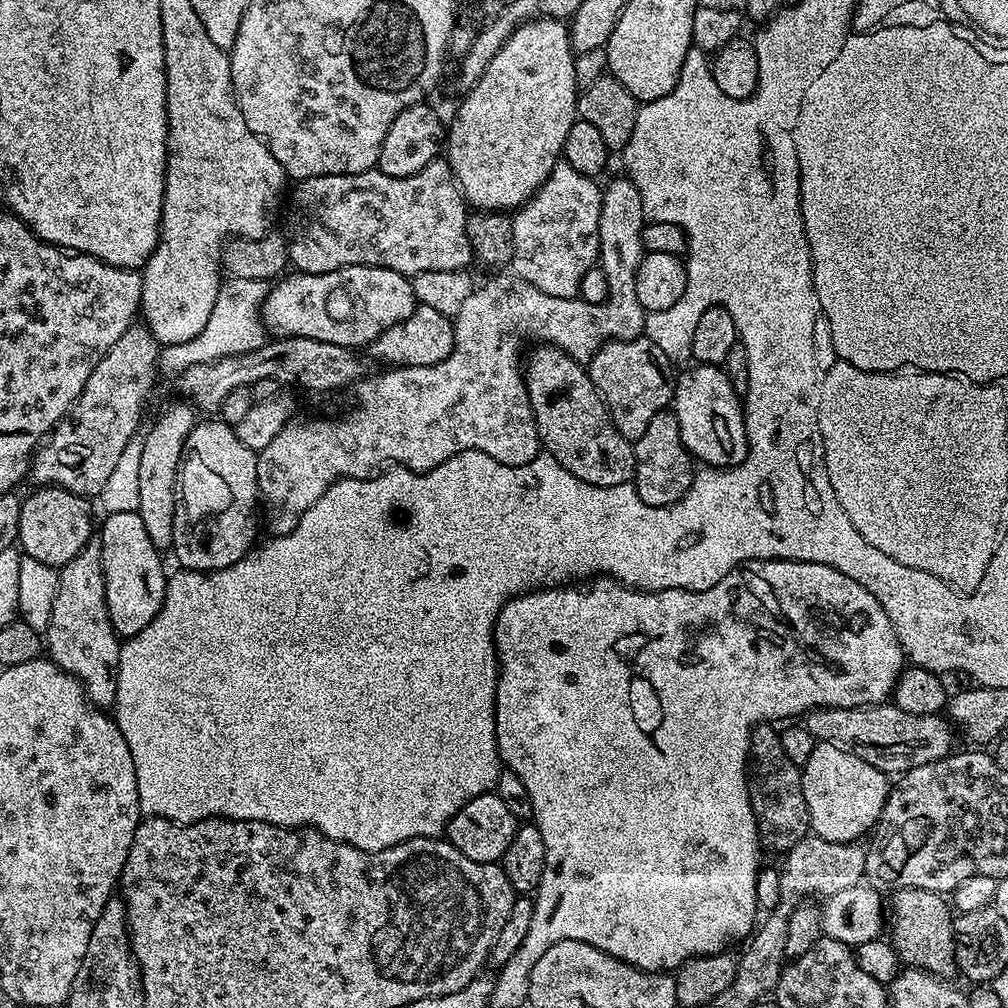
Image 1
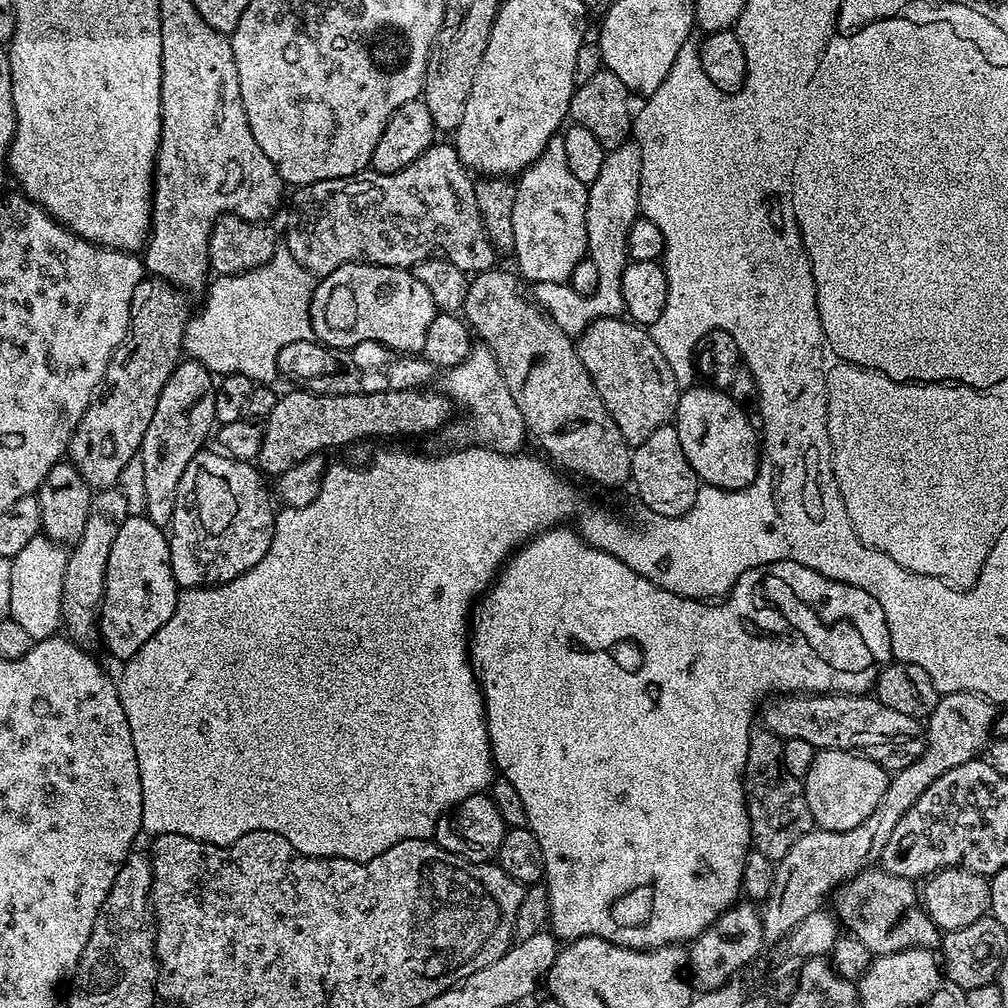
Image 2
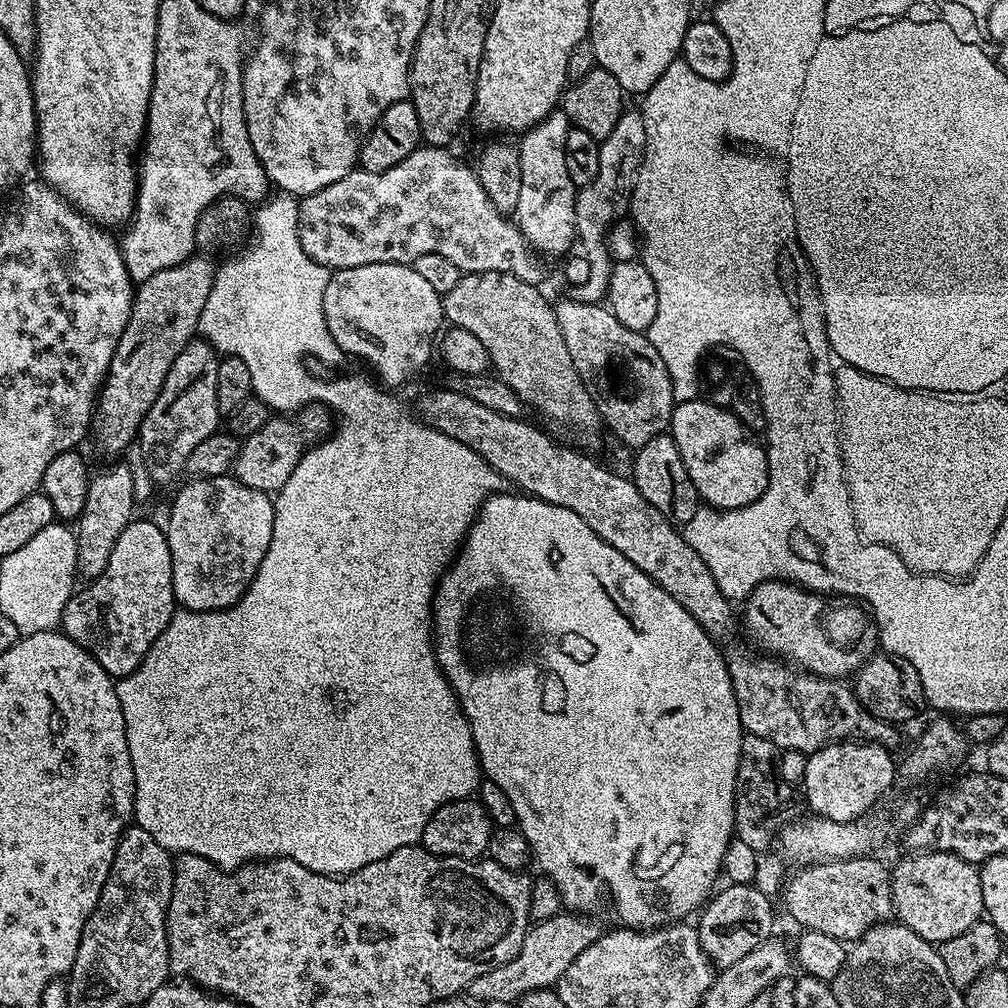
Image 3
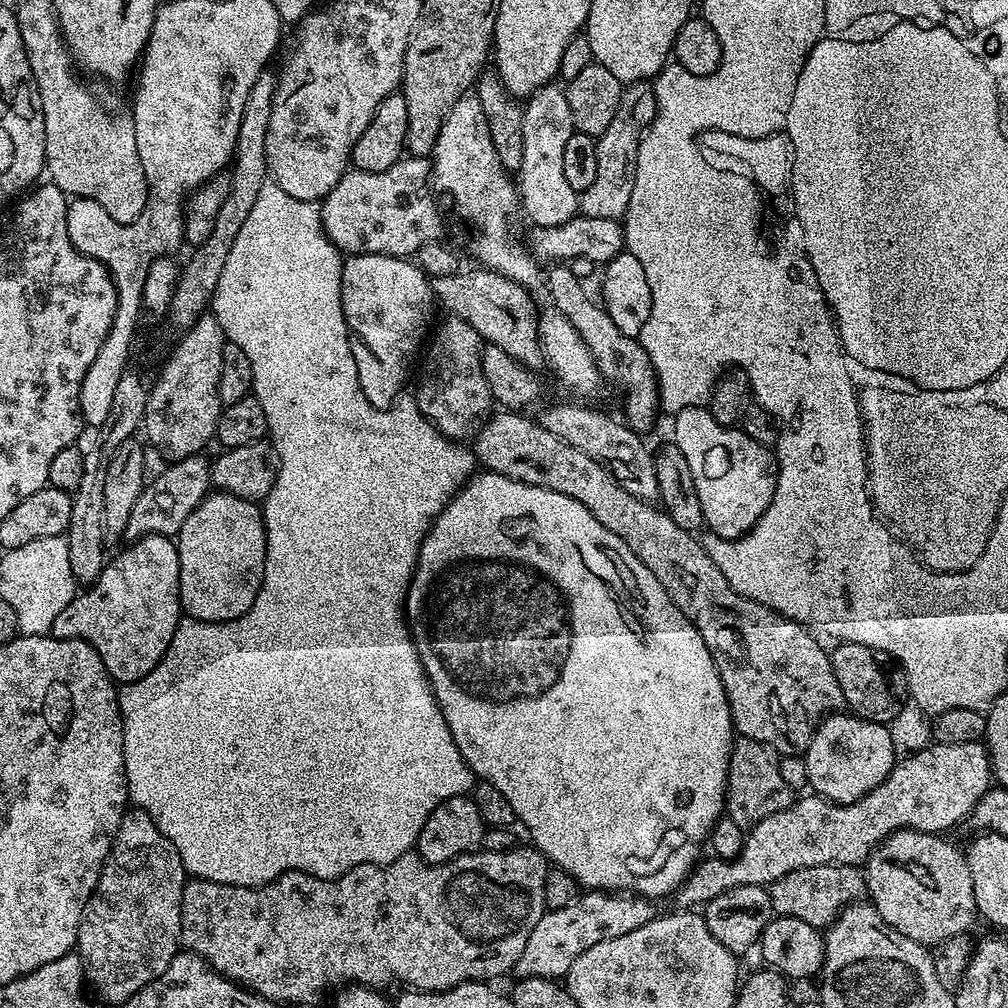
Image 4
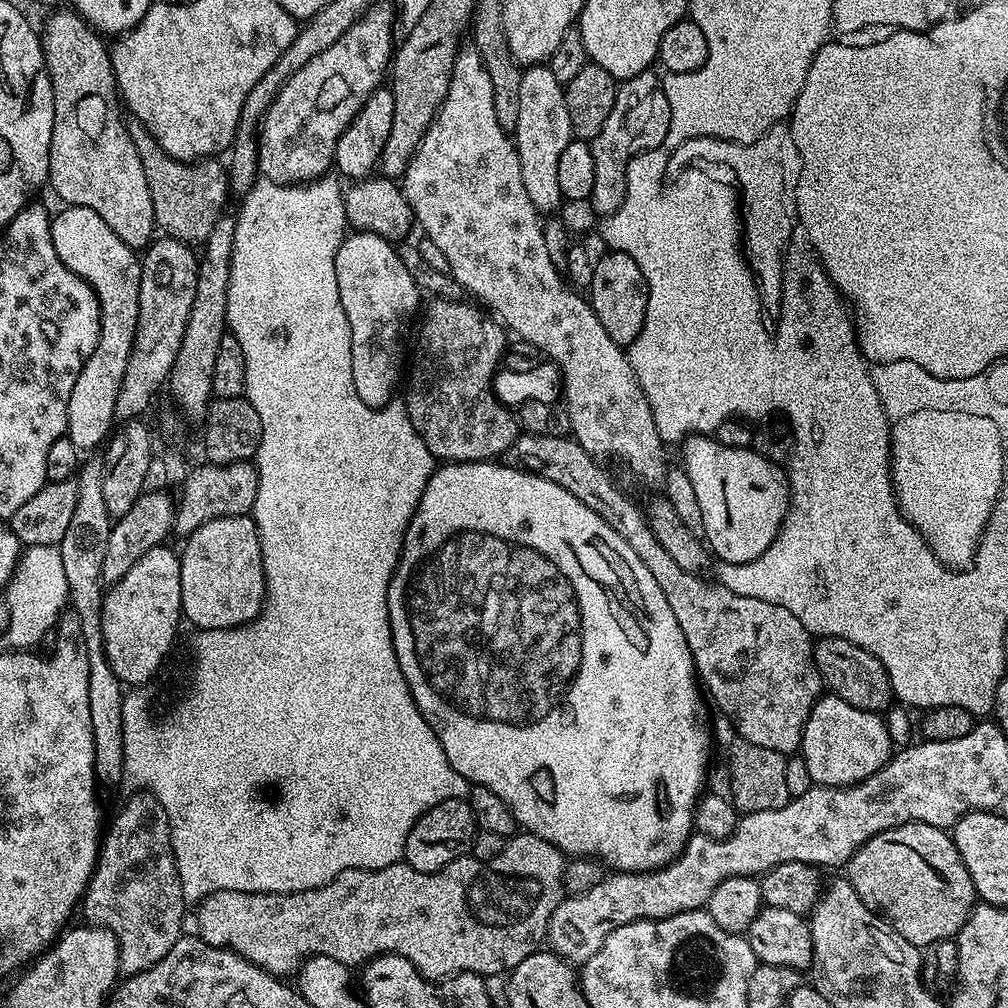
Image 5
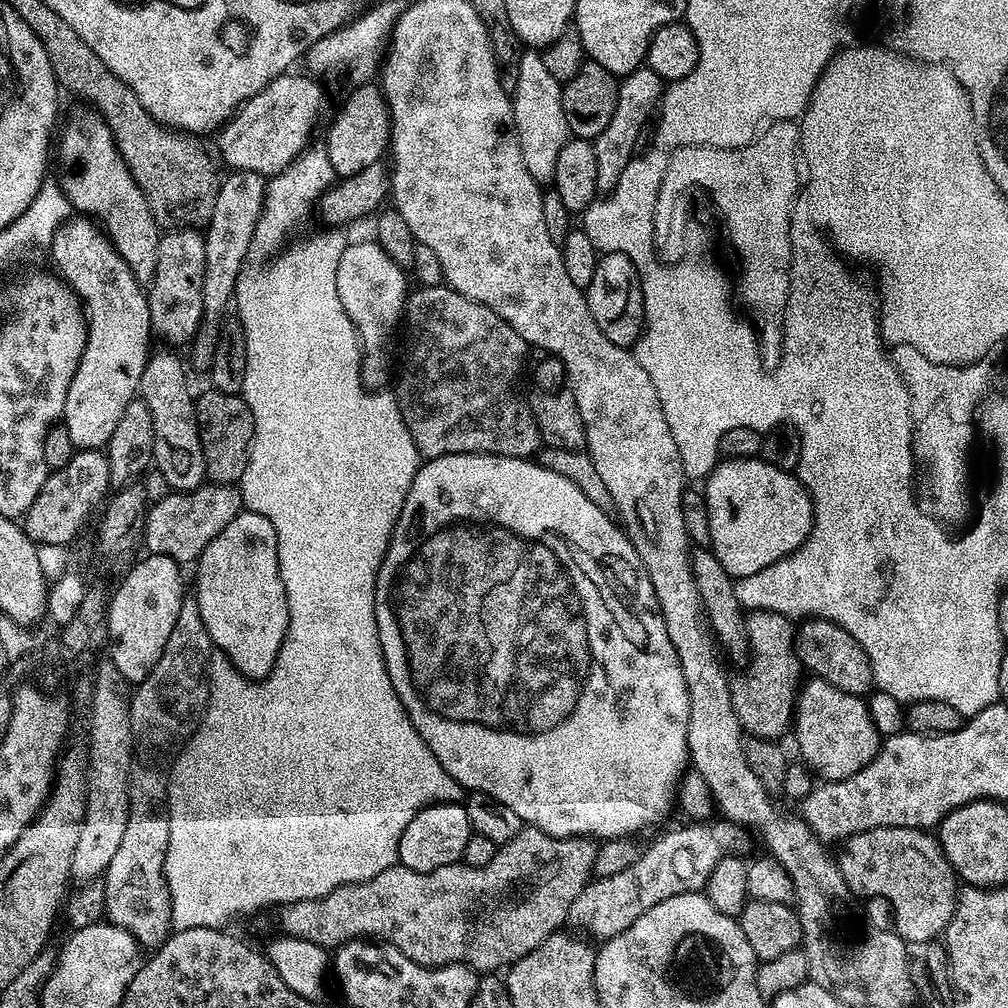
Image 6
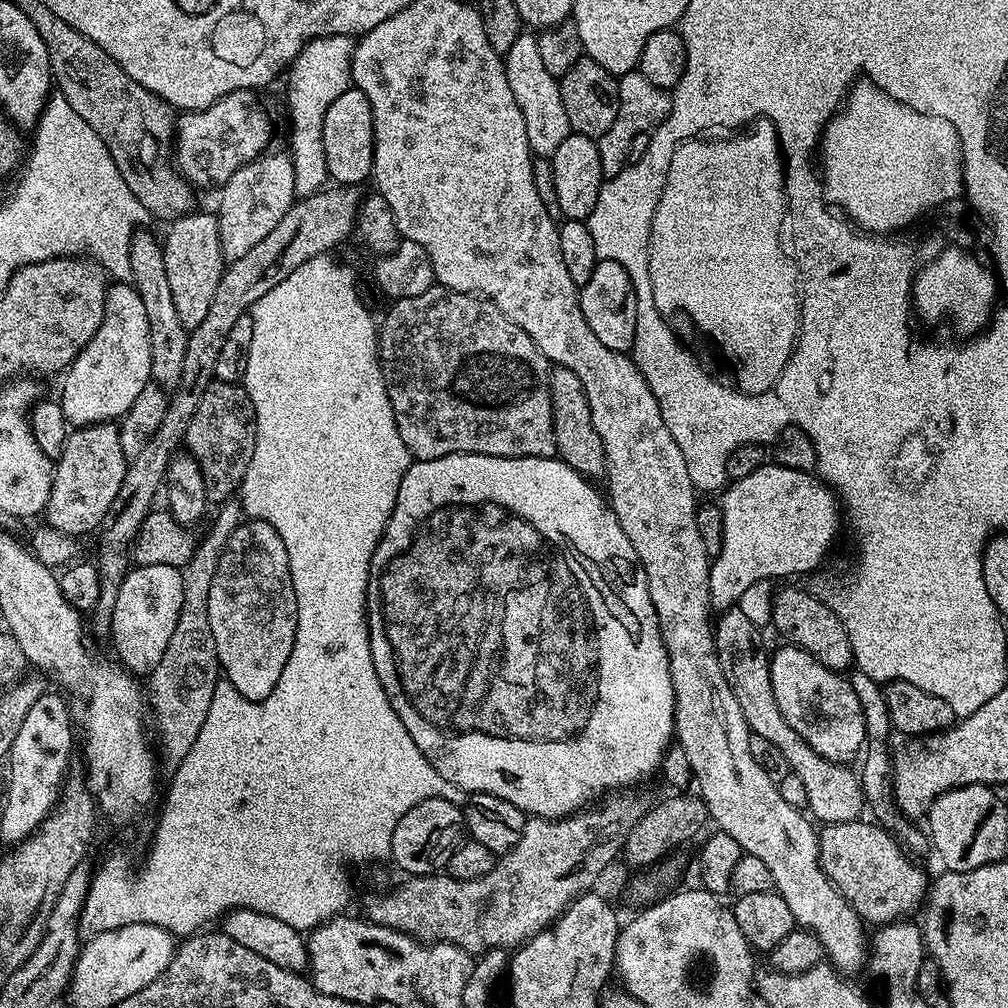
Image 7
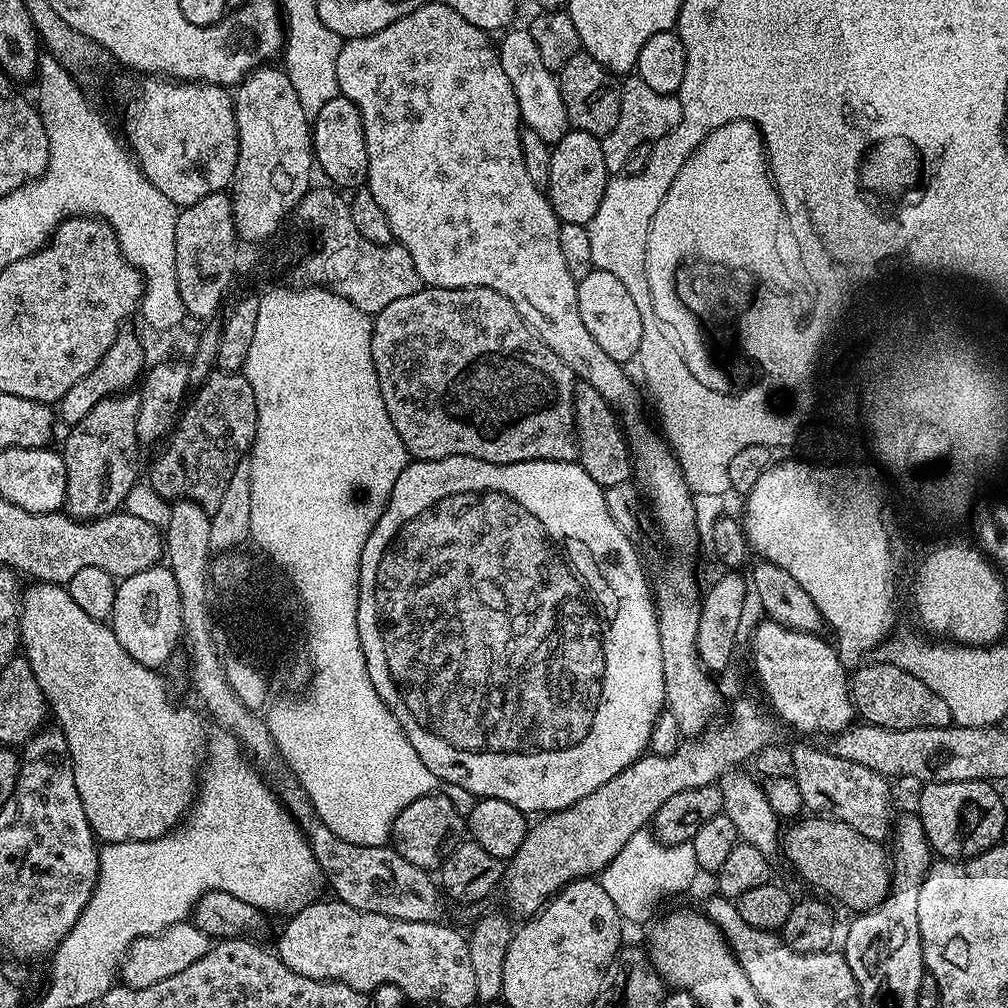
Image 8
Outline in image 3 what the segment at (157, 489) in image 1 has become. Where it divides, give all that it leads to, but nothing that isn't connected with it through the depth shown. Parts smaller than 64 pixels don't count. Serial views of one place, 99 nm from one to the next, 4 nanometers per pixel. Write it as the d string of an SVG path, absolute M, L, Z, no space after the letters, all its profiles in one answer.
M194 338L174 358L162 390L144 416L138 433L138 446L144 451L145 462L156 486L168 484L188 466L188 459L198 442L210 438L221 427L218 410L218 366L221 357L215 348L203 338Z

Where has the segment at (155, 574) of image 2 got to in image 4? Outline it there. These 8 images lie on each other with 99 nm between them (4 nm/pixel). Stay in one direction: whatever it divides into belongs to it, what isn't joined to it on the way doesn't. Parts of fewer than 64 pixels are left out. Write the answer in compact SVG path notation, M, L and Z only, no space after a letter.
M143 536L127 545L125 552L105 563L102 574L91 586L76 594L53 622L51 635L58 640L85 640L102 658L109 676L123 686L146 678L166 654L170 638L182 619L180 607L180 563L176 542L170 536Z

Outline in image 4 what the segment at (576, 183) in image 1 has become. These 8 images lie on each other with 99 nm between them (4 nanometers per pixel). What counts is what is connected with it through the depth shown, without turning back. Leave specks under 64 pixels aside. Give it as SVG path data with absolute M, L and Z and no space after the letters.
M555 83L545 84L527 97L523 105L522 166L518 173L518 204L537 228L558 226L578 212L578 193L570 190L562 167L562 146L574 130L566 91Z

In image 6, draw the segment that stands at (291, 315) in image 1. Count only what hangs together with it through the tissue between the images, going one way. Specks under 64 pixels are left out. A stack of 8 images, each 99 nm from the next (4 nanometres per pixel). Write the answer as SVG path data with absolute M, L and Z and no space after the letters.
M375 239L360 240L357 244L345 243L336 271L338 296L342 298L342 308L360 336L360 379L369 390L383 389L387 385L384 383L388 380L388 371L391 368L393 371L392 339L396 336L396 327L399 329L402 324L404 305L410 291L407 279L405 269L399 268L394 258L390 258Z

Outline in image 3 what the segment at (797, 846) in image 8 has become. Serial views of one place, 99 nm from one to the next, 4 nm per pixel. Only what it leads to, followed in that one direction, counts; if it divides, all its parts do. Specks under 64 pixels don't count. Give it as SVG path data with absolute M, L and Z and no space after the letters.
M920 852L908 854L890 872L892 881L892 907L899 923L906 925L914 934L939 946L945 940L970 930L984 916L982 882L977 865L966 862L949 852Z

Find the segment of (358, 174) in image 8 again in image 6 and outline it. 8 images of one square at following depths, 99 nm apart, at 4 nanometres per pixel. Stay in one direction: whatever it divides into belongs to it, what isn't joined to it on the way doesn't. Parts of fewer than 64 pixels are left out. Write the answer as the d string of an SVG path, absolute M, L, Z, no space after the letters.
M379 83L360 84L344 100L328 128L328 140L323 146L330 154L330 166L334 166L337 177L362 174L366 166L374 166L385 159L390 148L392 113Z

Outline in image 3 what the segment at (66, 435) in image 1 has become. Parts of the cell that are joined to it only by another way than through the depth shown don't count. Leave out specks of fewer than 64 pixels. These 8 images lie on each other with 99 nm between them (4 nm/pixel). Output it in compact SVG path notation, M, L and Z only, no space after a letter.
M193 254L178 266L157 268L149 271L144 281L139 281L132 298L132 313L126 322L126 330L116 343L114 358L108 367L108 374L98 393L98 403L94 408L94 436L100 448L108 458L116 458L127 453L137 439L144 416L154 406L158 394L162 390L162 382L166 382L166 374L170 374L170 366L174 366L174 358L182 354L182 350L197 335L202 309L206 307L206 298L212 296L216 281L217 261L207 260L207 255Z

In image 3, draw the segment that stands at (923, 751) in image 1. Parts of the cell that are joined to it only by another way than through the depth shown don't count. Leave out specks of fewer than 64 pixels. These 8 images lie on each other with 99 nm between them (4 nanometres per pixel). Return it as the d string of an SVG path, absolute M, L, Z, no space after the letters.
M736 648L727 657L728 673L738 702L740 725L745 733L774 742L778 750L817 752L827 744L846 740L882 744L895 749L897 729L889 721L871 716L860 707L855 691L843 679L816 676L768 654L751 656L744 648Z

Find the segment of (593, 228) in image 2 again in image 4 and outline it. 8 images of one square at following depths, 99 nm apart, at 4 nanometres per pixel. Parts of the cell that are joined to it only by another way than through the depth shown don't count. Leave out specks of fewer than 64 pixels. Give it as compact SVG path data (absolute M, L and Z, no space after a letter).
M641 82L625 87L618 102L618 110L614 110L614 118L610 126L606 126L606 130L597 139L598 171L594 174L594 182L590 185L590 190L579 193L579 215L620 220L626 214L630 206L630 194L634 194L638 150L646 131L643 122L651 121L655 112L656 95L651 83Z

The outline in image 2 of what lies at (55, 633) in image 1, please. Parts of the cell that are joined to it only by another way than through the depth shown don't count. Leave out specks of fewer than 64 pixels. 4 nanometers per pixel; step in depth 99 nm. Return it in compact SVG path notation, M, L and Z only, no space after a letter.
M119 487L93 491L86 527L67 553L65 578L62 581L61 621L65 629L68 627L67 635L81 646L88 646L91 640L97 639L100 599L104 597L106 582L106 562L110 562L110 546L114 546L118 526L122 526L128 515L128 503Z

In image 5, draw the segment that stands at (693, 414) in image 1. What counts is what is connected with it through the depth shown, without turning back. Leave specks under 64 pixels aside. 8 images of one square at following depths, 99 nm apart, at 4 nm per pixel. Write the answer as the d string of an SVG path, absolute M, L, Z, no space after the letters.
M708 434L689 435L683 441L683 448L682 467L694 485L694 495L702 509L702 536L711 555L726 564L754 562L754 558L772 545L788 513L790 489L787 471L777 461L768 460L752 448L731 448Z

